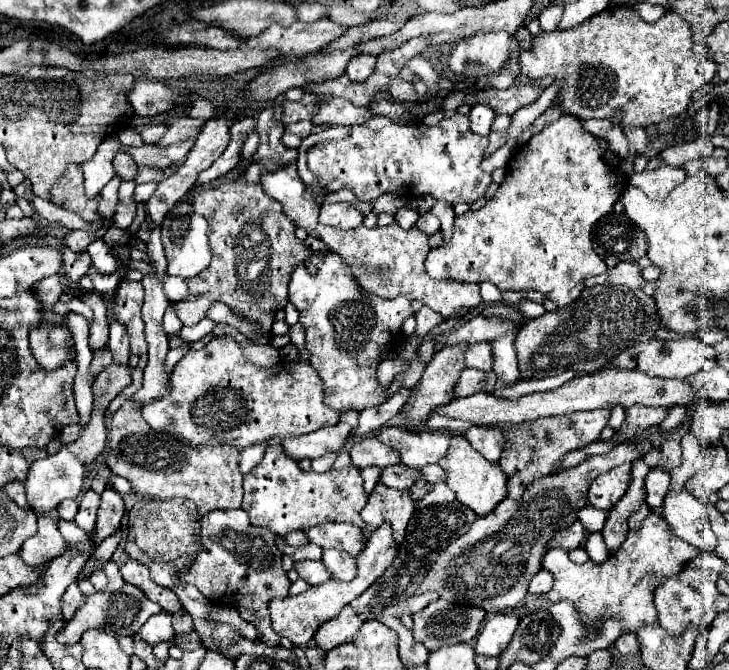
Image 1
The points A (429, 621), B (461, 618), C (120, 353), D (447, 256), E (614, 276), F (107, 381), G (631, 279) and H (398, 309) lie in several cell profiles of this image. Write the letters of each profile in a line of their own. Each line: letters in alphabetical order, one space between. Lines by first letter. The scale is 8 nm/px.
A B
C
D
E G
F
H

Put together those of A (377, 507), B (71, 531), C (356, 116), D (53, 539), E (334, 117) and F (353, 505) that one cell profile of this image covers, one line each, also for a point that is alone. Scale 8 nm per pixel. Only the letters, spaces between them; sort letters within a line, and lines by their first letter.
A
B
C E
D
F

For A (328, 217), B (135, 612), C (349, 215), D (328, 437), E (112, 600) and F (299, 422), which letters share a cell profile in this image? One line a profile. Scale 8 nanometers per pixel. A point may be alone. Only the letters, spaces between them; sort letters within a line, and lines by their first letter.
A C
B E
D
F

